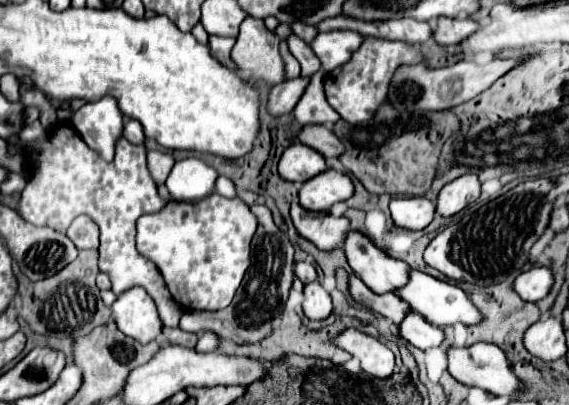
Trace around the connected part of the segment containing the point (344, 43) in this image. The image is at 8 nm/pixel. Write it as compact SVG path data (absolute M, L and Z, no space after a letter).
M326 31L318 33L316 39L310 43L310 49L320 59L324 71L332 71L344 65L352 53L360 47L362 35L356 31Z

